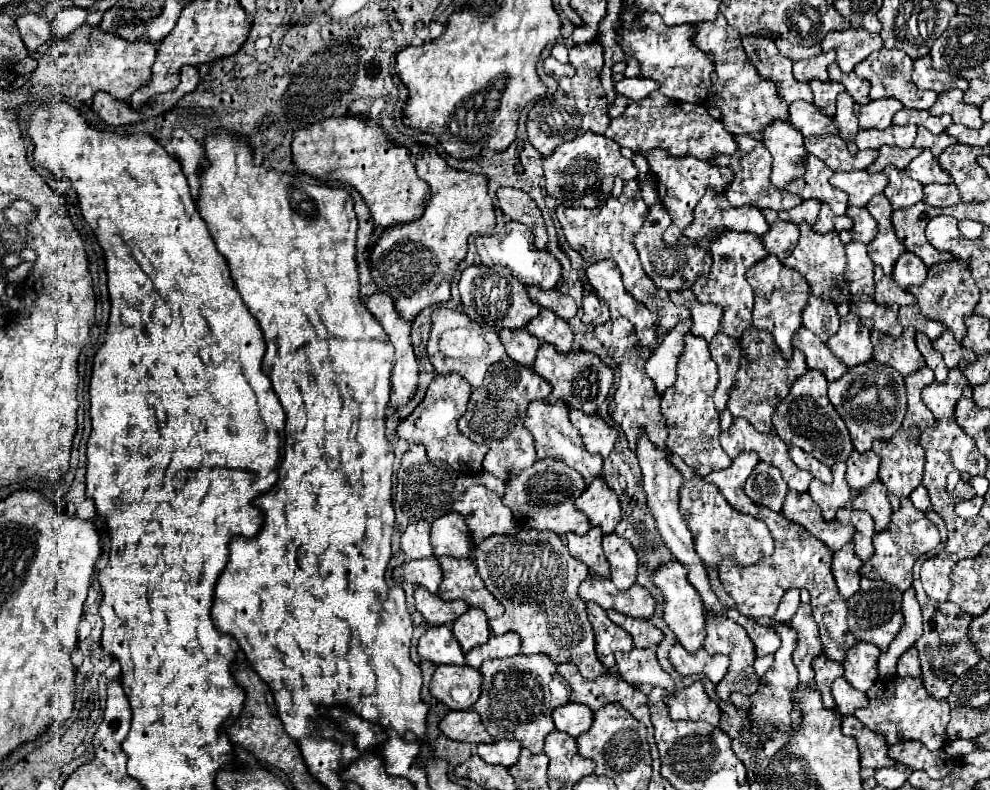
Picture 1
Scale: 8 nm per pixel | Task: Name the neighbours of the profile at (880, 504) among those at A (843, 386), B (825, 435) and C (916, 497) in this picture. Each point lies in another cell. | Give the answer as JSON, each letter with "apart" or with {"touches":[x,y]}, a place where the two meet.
{"A":"apart","B":"apart","C":"apart"}

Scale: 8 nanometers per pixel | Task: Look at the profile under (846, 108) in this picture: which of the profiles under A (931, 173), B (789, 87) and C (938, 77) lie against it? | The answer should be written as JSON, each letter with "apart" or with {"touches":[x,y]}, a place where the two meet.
{"A":"apart","B":"apart","C":"apart"}

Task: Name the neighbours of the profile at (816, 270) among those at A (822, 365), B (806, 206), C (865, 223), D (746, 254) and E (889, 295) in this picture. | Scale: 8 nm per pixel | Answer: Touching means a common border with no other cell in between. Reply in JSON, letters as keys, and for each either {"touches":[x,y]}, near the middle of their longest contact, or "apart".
{"A":"apart","B":{"touches":[806,223]},"C":{"touches":[840,239]},"D":"apart","E":"apart"}

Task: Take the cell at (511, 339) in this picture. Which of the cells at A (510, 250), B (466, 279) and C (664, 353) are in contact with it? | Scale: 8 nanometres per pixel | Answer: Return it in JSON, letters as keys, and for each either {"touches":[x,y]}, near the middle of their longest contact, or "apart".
{"A":"apart","B":{"touches":[511,328]},"C":"apart"}

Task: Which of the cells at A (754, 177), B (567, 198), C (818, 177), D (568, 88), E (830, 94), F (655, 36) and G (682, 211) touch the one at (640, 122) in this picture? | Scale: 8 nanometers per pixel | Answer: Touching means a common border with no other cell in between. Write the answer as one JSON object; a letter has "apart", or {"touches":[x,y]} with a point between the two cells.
{"A":{"touches":[725,153]},"B":{"touches":[612,140]},"C":"apart","D":{"touches":[607,127]},"E":"apart","F":{"touches":[678,100]},"G":{"touches":[674,156]}}

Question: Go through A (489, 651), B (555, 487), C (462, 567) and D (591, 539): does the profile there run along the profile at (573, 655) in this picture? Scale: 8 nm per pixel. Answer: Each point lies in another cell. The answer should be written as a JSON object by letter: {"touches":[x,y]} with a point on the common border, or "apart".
{"A":{"touches":[511,631]},"B":{"touches":[544,529]},"C":{"touches":[488,590]},"D":{"touches":[574,556]}}

